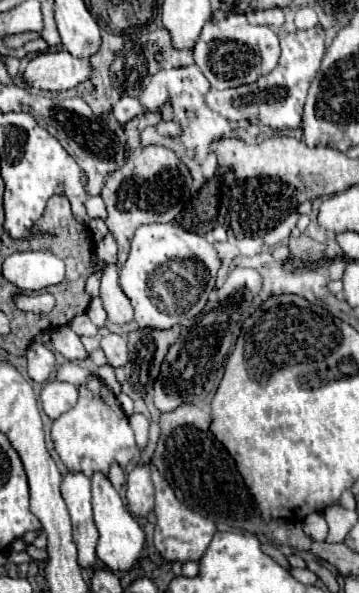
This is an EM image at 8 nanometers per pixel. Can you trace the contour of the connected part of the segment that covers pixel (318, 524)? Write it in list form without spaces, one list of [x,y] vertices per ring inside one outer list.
[[[320,513],[308,515],[302,521],[302,527],[304,527],[304,533],[314,541],[324,541],[328,535],[328,523],[324,521],[324,515],[320,515]]]

